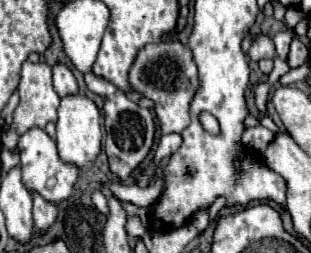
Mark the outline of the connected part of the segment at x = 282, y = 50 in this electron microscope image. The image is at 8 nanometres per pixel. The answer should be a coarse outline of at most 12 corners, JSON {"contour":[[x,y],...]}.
{"contour":[[290,27],[272,37],[276,57],[286,59],[294,31]]}

